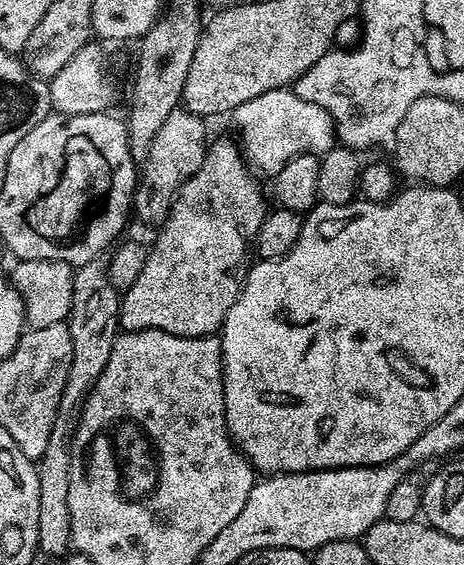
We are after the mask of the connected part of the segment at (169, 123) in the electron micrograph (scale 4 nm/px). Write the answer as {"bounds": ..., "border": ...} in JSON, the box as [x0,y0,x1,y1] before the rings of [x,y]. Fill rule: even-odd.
{"bounds":[133,110,209,223],"border":[[[176,110],[165,118],[157,138],[149,146],[149,154],[141,161],[141,183],[133,197],[133,212],[145,222],[158,223],[181,190],[181,186],[197,171],[209,147],[204,117],[186,110]]]}

